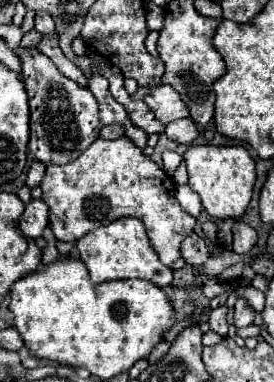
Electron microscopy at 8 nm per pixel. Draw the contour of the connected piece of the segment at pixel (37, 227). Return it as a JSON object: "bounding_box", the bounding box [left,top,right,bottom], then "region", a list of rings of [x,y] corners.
{"bounding_box":[20,200,48,238],"region":[[[32,200],[22,218],[20,218],[20,230],[28,238],[40,238],[44,228],[48,226],[48,208],[42,200]]]}

